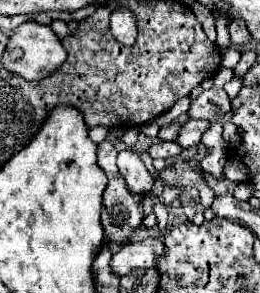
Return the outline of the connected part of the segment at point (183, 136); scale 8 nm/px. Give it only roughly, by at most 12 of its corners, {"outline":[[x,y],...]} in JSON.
{"outline":[[190,119],[184,123],[178,143],[200,145],[210,129],[208,121]]}

